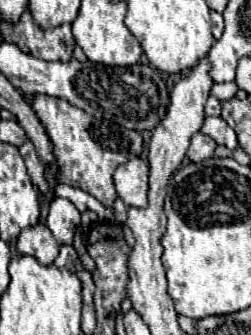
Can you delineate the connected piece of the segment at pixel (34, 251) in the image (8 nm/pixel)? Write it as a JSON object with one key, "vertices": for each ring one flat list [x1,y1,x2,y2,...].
{"vertices":[[36,225,36,227,28,227,20,233,18,237,18,245,16,245,20,255,30,255,34,259,38,259,40,265,52,265,60,243,54,239,54,235,48,231,46,225]]}

